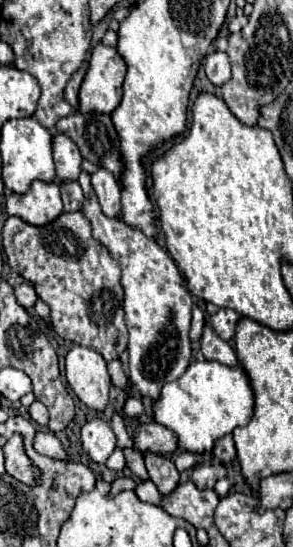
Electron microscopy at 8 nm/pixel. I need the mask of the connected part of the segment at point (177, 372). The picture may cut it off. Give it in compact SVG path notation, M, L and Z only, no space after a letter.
M81 171L79 185L85 193L83 215L91 221L93 237L101 241L121 267L121 283L125 289L125 321L129 329L129 381L139 393L153 403L161 397L161 385L175 381L185 373L191 359L191 305L193 299L181 285L181 273L169 253L161 249L153 239L145 237L139 229L125 225L119 217L111 219L101 211L97 195L91 187L91 175Z

